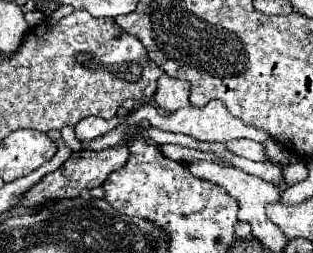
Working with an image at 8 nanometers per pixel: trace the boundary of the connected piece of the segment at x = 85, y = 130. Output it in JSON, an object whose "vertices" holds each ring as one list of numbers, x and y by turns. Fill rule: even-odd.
{"vertices":[[130,110,126,116,114,116,110,120,104,120,104,118,84,118,76,124,76,138,78,140,92,140,92,138,98,138,98,136,104,136,106,132,114,130,116,126,124,124,130,116,132,116,134,110]]}

